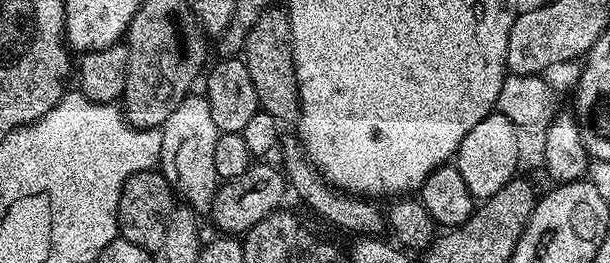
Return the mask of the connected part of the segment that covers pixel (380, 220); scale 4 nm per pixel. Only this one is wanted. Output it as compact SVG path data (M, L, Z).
M285 136L278 146L278 157L284 160L282 172L291 192L293 189L318 216L337 225L340 229L349 229L352 235L384 235L384 233L389 232L385 212L376 206L379 204L368 199L361 199L339 189L333 189L325 181L319 169L304 154L304 146L301 145L299 136Z

